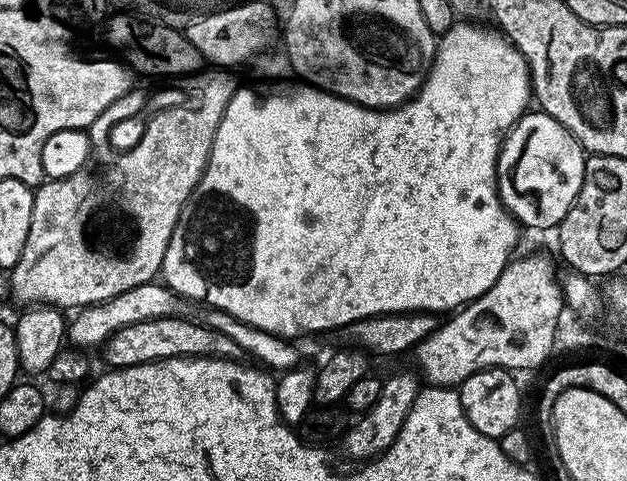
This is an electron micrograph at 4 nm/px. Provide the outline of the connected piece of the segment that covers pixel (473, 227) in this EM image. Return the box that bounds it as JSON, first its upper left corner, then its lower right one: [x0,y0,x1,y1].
[161,20,533,340]

